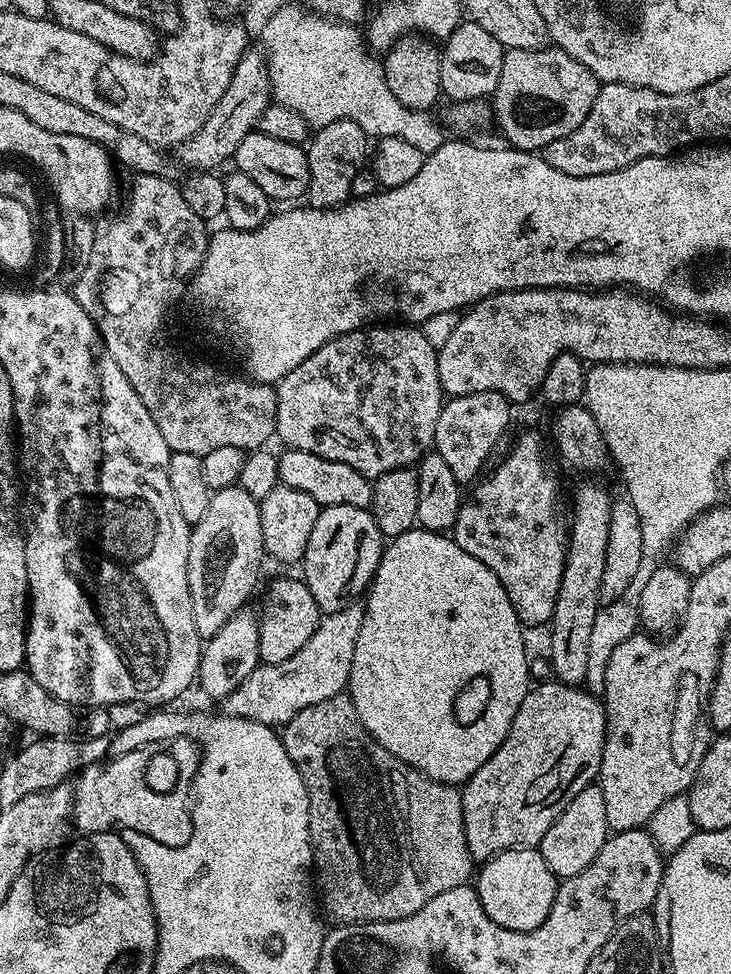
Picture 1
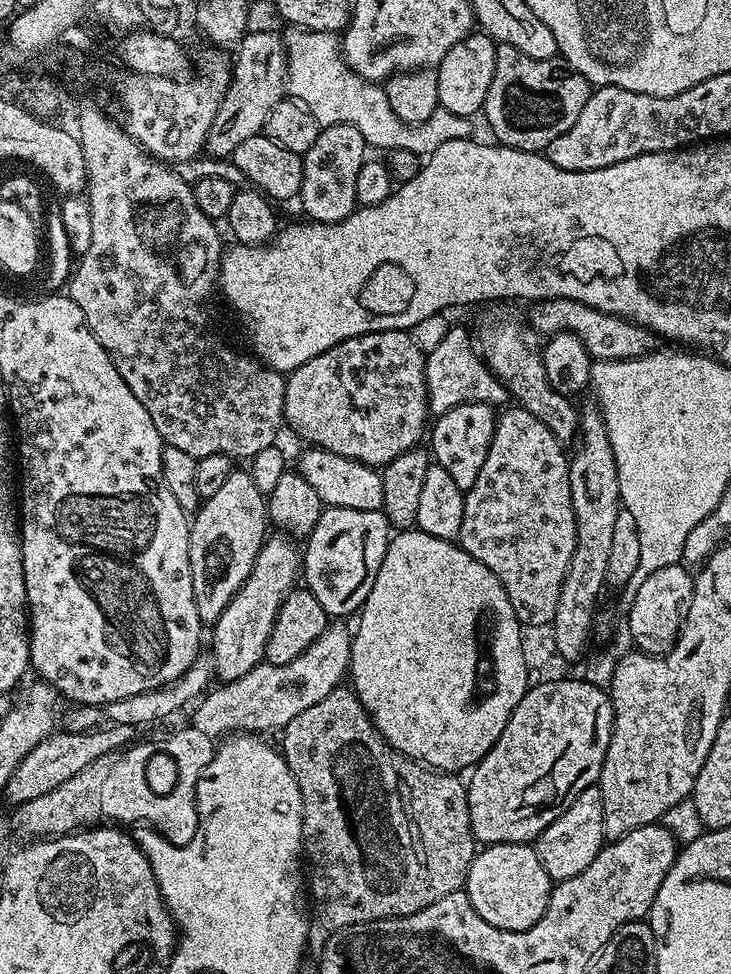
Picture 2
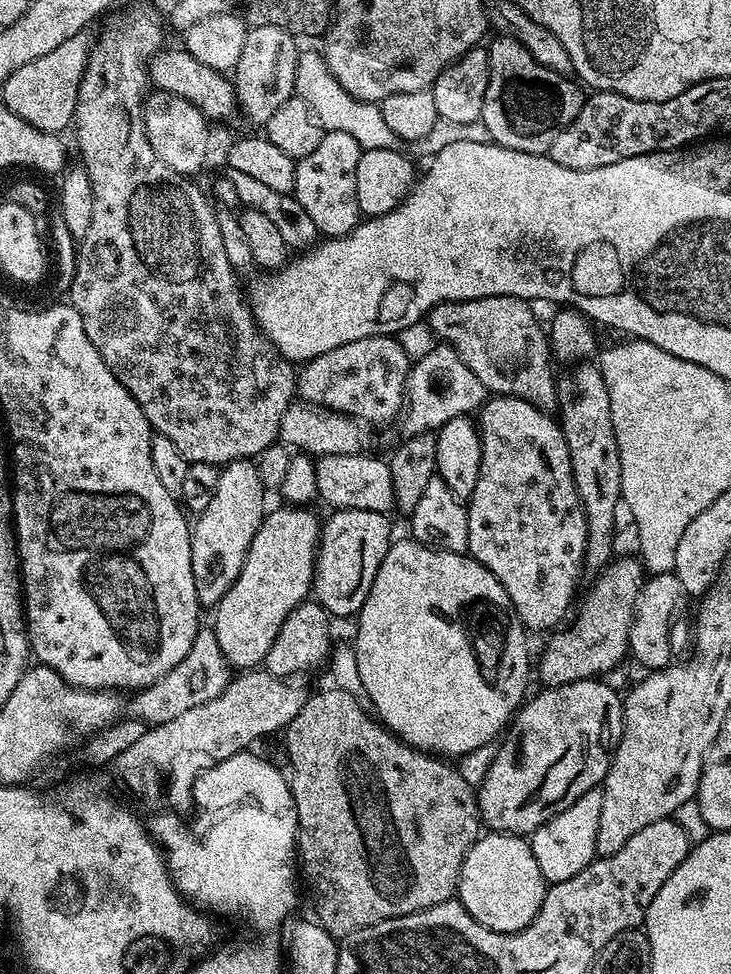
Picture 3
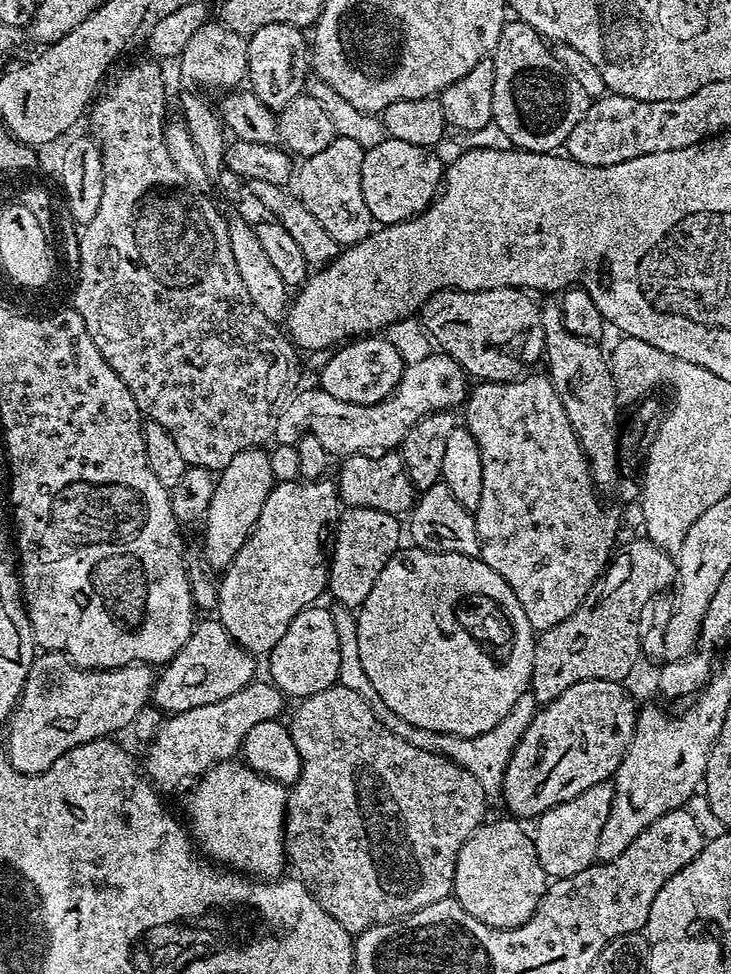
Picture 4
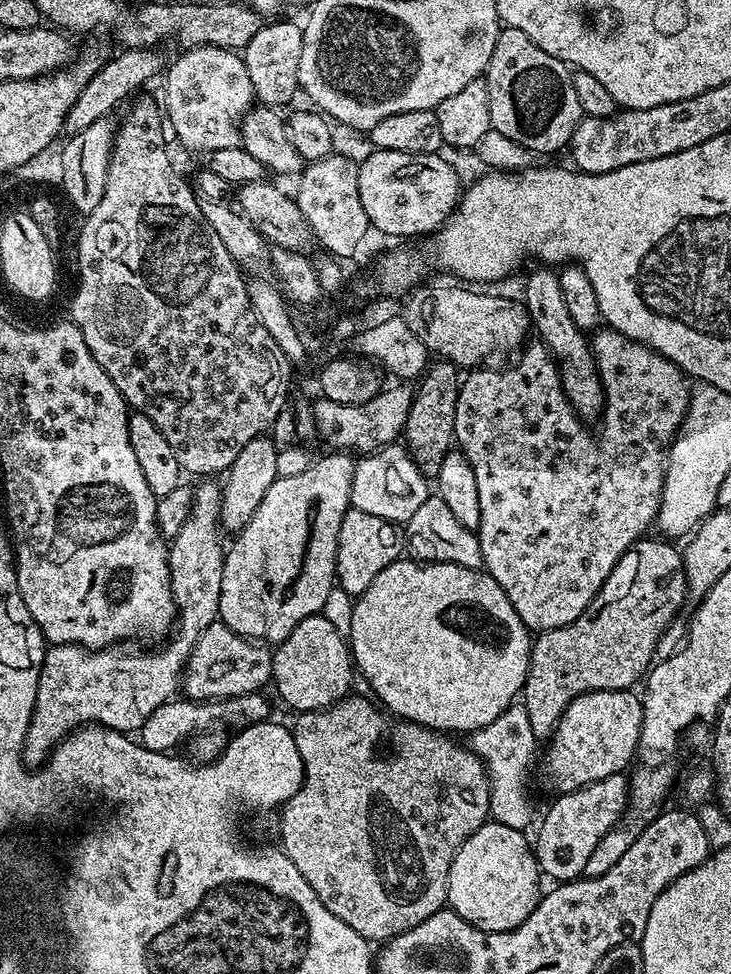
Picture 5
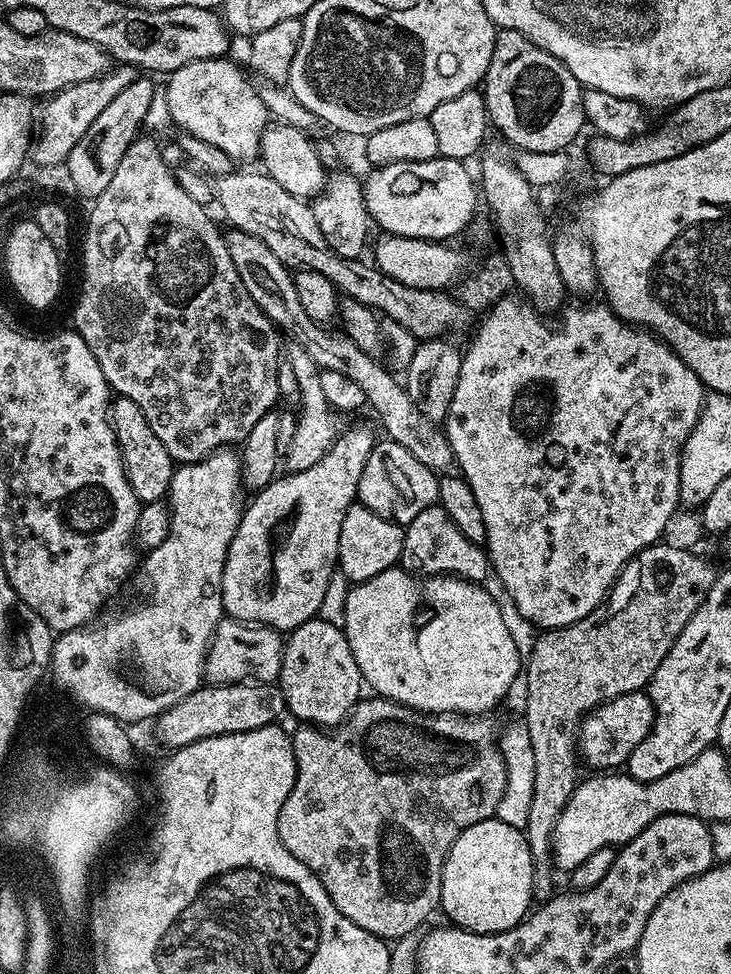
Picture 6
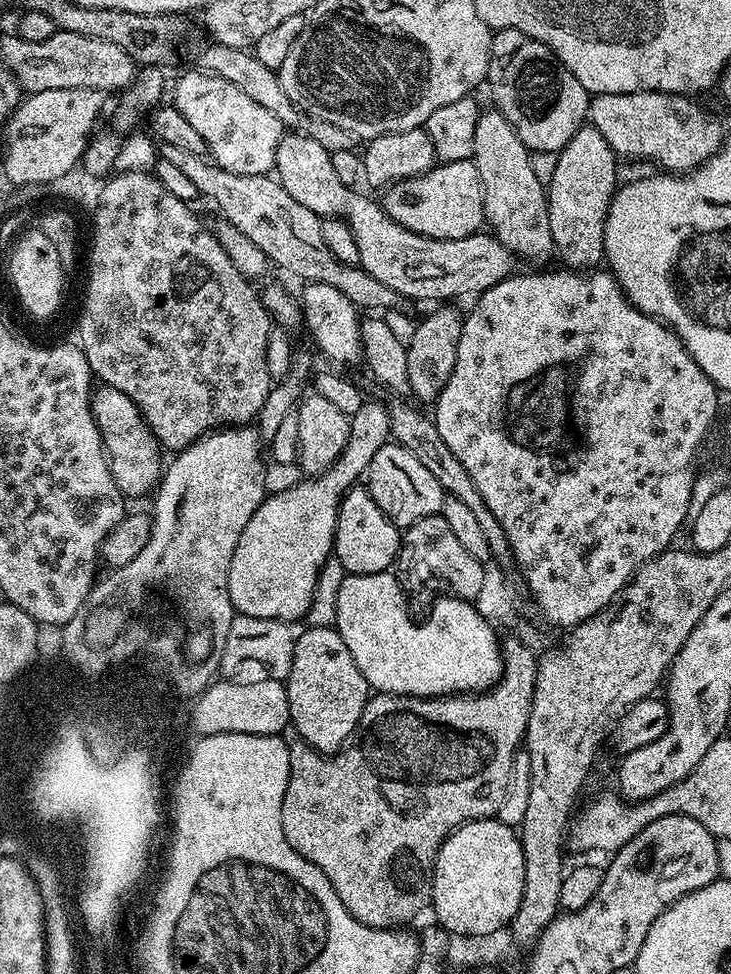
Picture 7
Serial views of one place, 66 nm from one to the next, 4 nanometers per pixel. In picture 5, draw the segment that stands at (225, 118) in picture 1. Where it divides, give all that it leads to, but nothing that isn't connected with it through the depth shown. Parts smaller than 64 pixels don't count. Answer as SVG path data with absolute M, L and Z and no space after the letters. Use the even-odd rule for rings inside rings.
M276 20L273 24L265 23L250 38L250 42L242 50L246 74L250 74L250 82L255 99L264 106L281 106L288 104L298 96L298 61L302 59L302 38L304 29L292 20Z

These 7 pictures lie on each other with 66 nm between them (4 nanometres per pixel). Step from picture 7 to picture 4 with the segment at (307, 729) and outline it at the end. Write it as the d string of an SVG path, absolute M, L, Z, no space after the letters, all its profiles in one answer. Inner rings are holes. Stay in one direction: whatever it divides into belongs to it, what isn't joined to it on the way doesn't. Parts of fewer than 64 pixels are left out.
M320 607L303 608L294 617L294 622L290 622L286 634L282 634L278 646L274 646L274 650L267 653L267 675L285 697L303 698L318 694L320 690L331 688L339 678L339 648L334 618L327 607Z

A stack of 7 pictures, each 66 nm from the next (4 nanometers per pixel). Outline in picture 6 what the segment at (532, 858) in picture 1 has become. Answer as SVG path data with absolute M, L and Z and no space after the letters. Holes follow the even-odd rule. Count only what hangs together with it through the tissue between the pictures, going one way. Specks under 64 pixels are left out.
M497 818L483 820L462 833L448 852L442 874L439 911L445 912L455 927L464 928L467 932L477 932L483 936L509 932L511 928L519 926L533 907L535 878L535 862L525 833Z

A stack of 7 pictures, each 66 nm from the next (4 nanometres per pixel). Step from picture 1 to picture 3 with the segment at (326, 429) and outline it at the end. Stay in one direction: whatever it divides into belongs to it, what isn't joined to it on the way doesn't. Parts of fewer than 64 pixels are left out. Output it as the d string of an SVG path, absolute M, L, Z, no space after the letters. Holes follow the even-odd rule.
M396 336L358 338L358 342L346 342L346 346L326 350L326 354L318 354L307 361L298 372L298 396L301 401L340 412L368 426L388 424L395 416L397 419L406 407L409 371L410 358Z

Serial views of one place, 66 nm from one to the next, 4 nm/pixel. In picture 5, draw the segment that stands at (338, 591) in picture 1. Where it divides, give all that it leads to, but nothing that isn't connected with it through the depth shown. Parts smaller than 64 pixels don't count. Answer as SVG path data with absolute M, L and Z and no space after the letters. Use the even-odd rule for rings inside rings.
M349 507L342 518L342 526L338 534L338 554L336 555L336 584L349 596L360 596L378 574L390 562L401 559L406 544L402 532L397 525L386 518L378 518L375 514L366 514L366 510Z

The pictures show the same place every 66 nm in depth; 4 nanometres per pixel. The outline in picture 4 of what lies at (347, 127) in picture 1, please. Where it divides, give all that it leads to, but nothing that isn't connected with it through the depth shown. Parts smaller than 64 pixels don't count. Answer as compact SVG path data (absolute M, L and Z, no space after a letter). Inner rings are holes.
M339 136L325 150L301 161L294 174L296 195L330 238L344 248L364 240L374 228L361 190L361 166L365 151L354 139Z

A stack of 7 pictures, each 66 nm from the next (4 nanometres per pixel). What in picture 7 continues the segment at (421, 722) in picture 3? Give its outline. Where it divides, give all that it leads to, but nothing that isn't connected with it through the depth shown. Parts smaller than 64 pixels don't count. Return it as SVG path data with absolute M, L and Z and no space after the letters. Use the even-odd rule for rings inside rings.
M391 571L345 575L342 587L338 590L338 614L334 627L342 642L346 642L350 658L358 662L358 670L362 670L366 682L377 693L393 692L396 696L443 698L453 694L475 694L500 682L504 675L502 640L501 637L496 637L496 628L479 612L473 601L441 595L437 599L440 601L433 606L428 621L412 628L408 604L404 599L406 593Z

